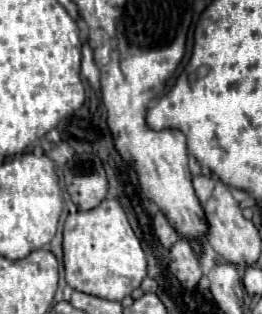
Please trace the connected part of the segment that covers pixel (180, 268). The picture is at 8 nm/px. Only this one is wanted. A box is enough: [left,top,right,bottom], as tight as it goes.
[169,240,201,290]

